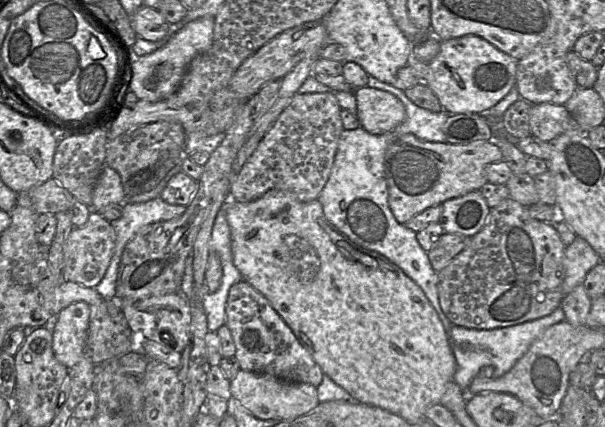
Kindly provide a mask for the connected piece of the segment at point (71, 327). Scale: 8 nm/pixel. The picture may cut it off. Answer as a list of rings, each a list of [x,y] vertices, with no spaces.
[[[83,301],[65,307],[55,319],[53,351],[59,362],[68,369],[85,355],[90,322],[90,305]]]

